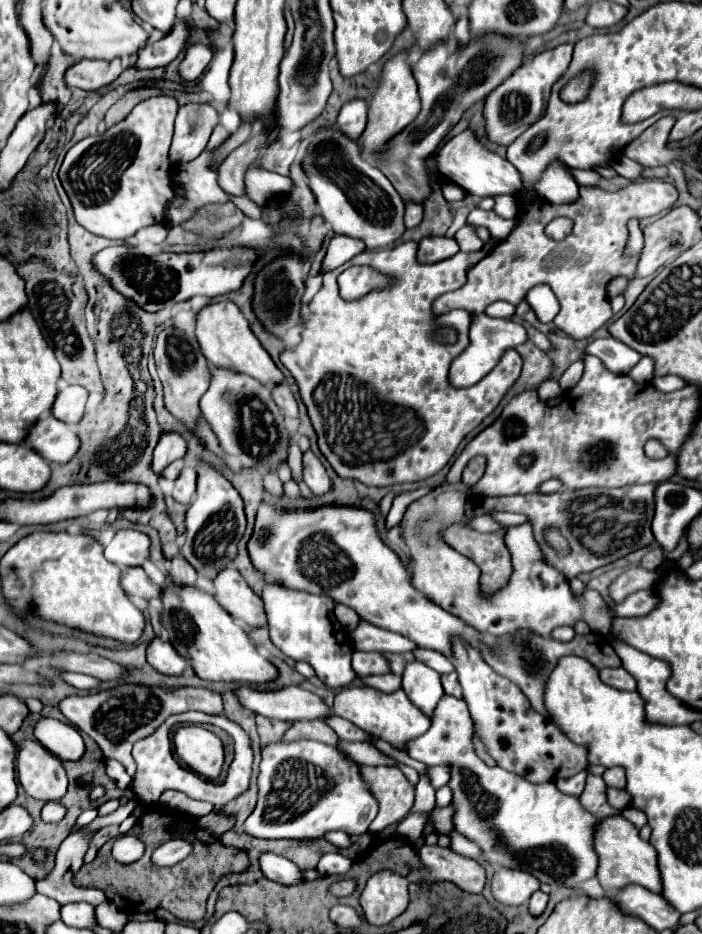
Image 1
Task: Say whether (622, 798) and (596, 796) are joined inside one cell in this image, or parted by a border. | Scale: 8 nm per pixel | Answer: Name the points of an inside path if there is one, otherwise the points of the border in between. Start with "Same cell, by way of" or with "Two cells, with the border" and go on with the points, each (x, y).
Two cells, with the border (607, 787), (606, 795), (608, 803), (610, 803), (610, 805), (613, 808), (619, 809), (621, 812)

